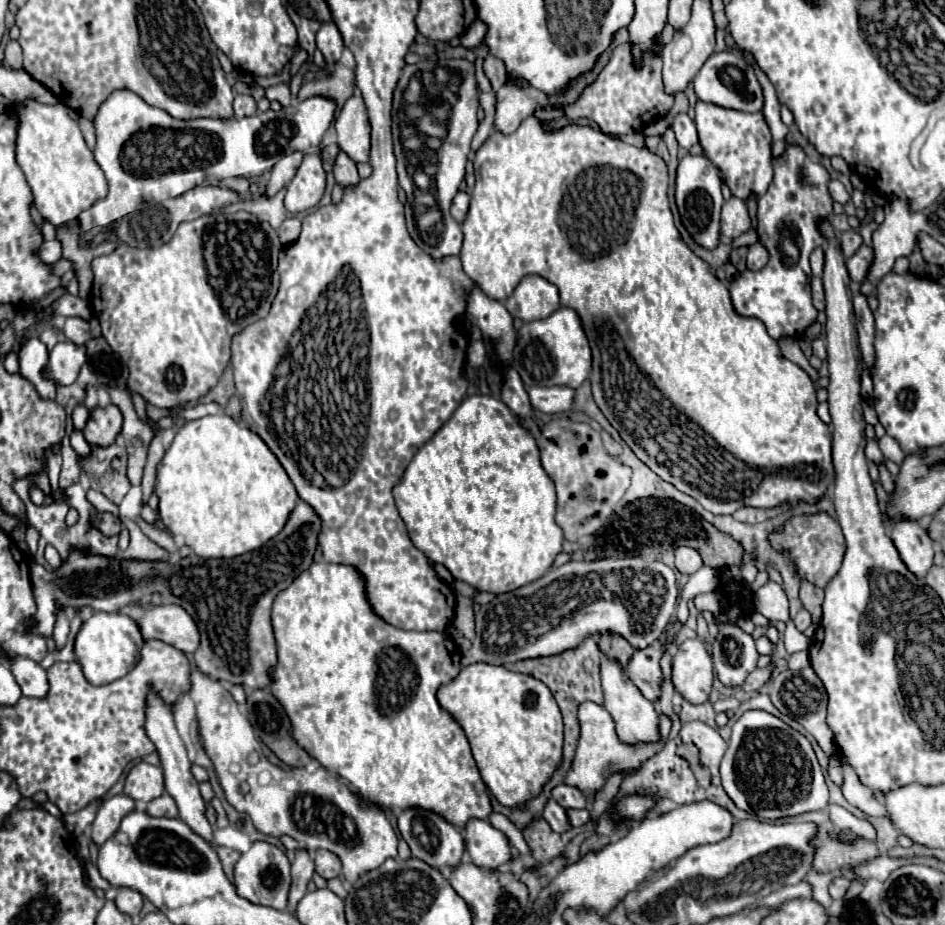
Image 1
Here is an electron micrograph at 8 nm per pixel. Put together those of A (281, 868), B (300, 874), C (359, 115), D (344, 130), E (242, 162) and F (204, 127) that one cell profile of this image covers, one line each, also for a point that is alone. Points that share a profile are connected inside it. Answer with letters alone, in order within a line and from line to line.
A
B
C D
E F

